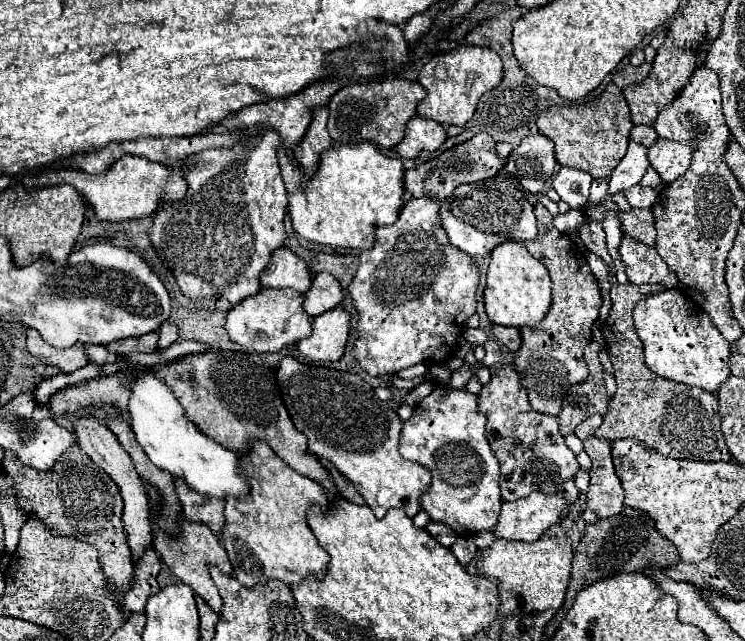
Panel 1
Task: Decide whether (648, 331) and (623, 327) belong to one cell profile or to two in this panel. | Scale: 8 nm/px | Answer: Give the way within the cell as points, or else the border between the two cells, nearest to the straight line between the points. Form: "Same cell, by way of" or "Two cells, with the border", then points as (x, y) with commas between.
Two cells, with the border (664, 288), (664, 291), (656, 295), (649, 295), (633, 311), (635, 331), (643, 342), (645, 363), (659, 377), (704, 389)

